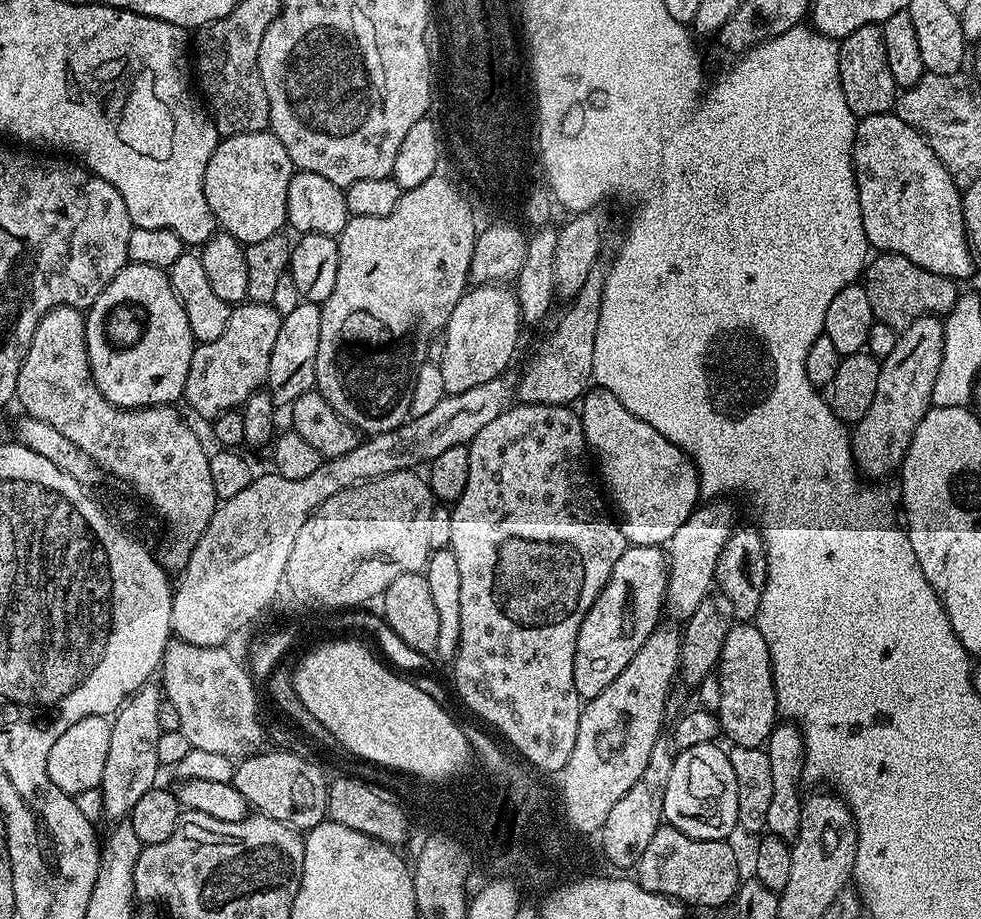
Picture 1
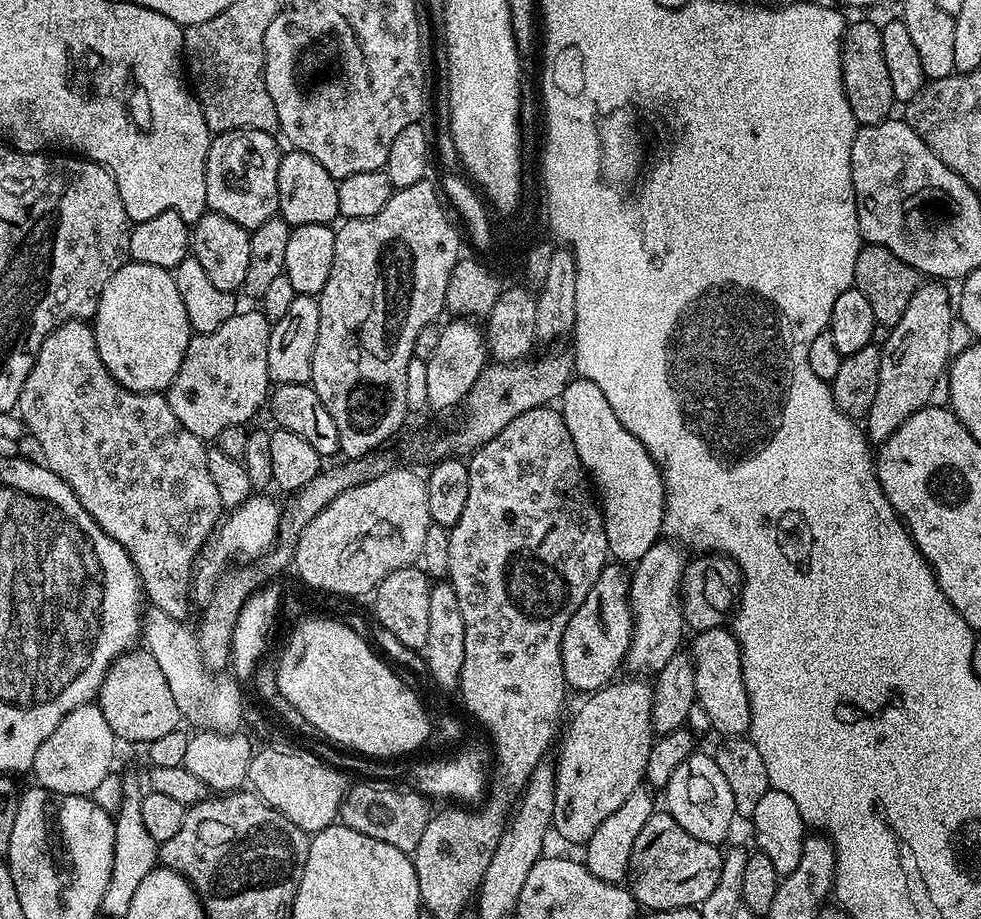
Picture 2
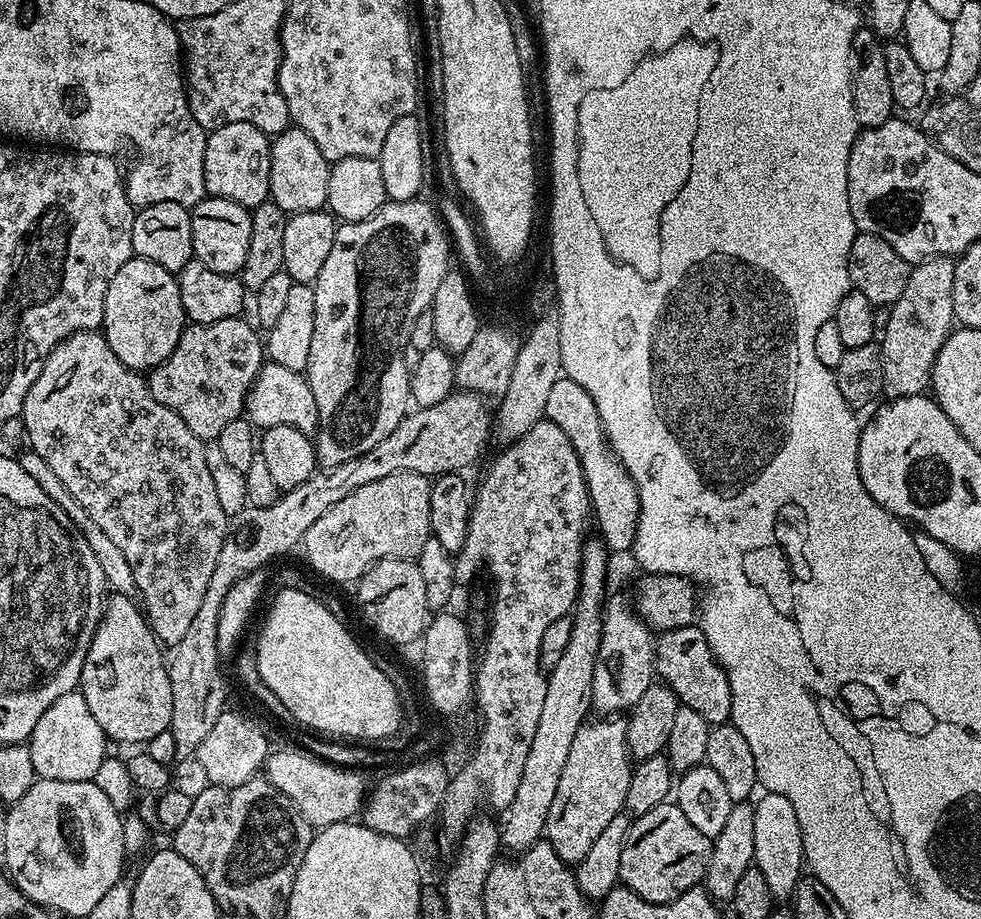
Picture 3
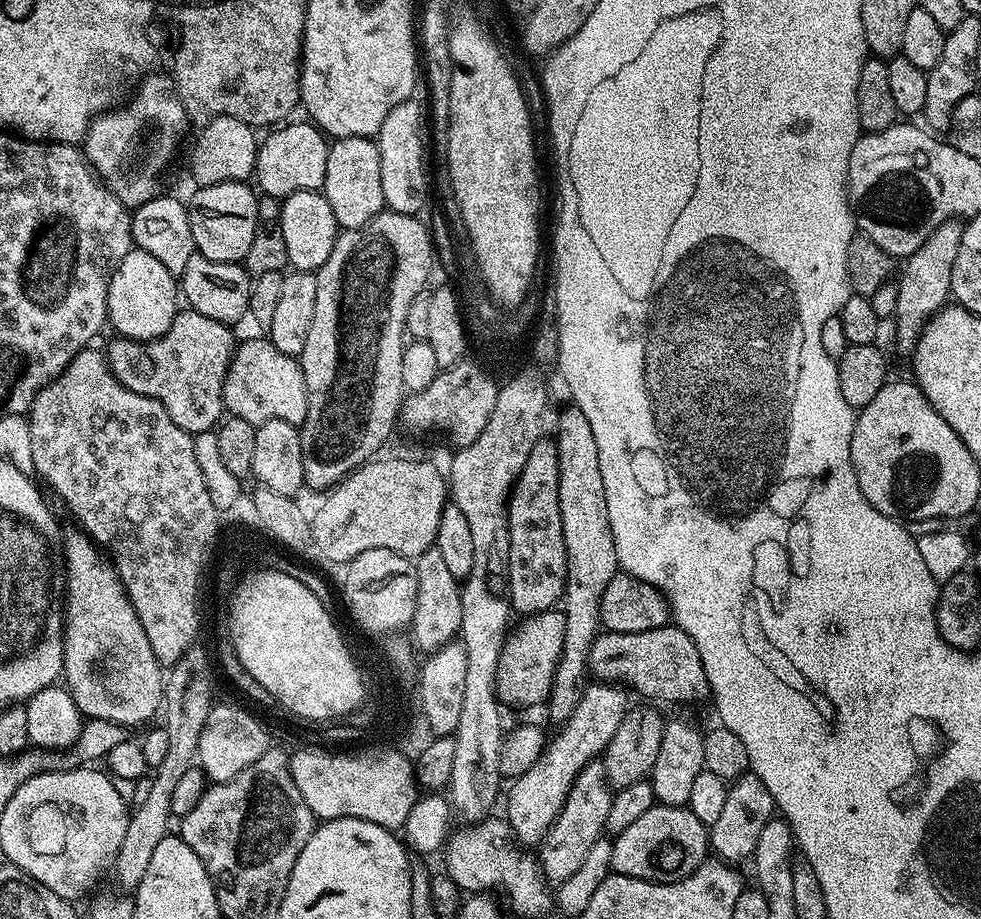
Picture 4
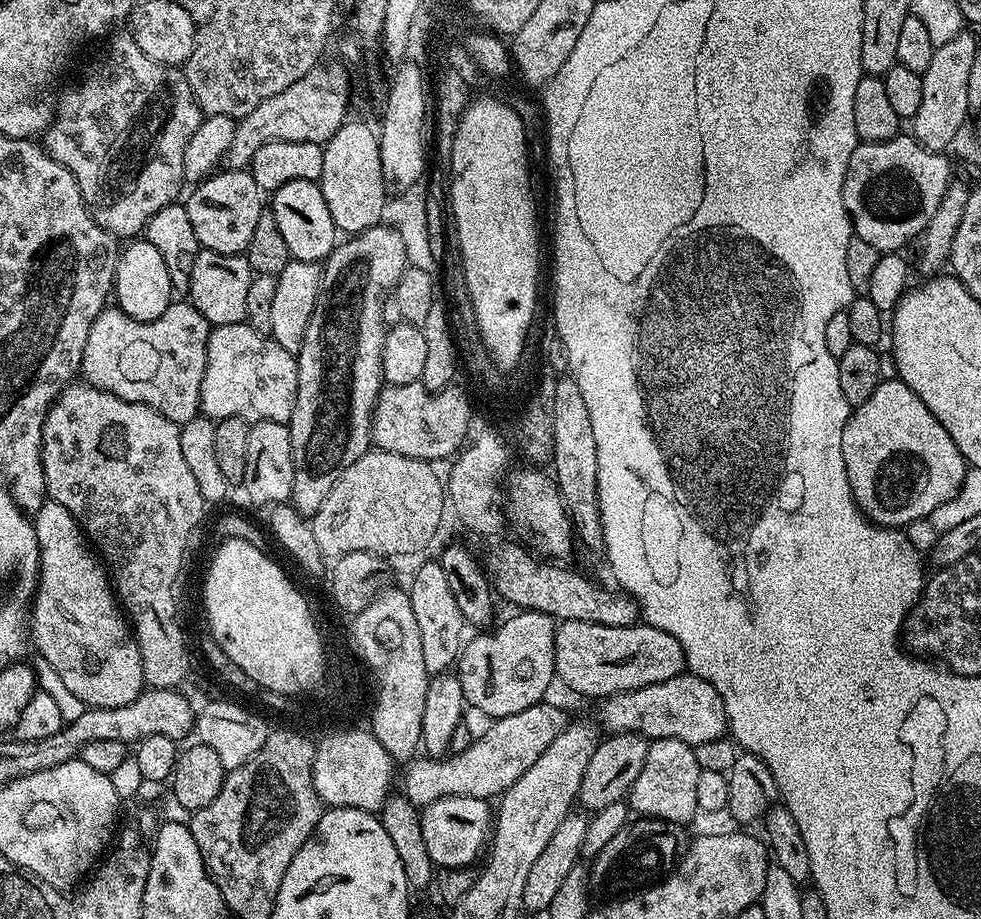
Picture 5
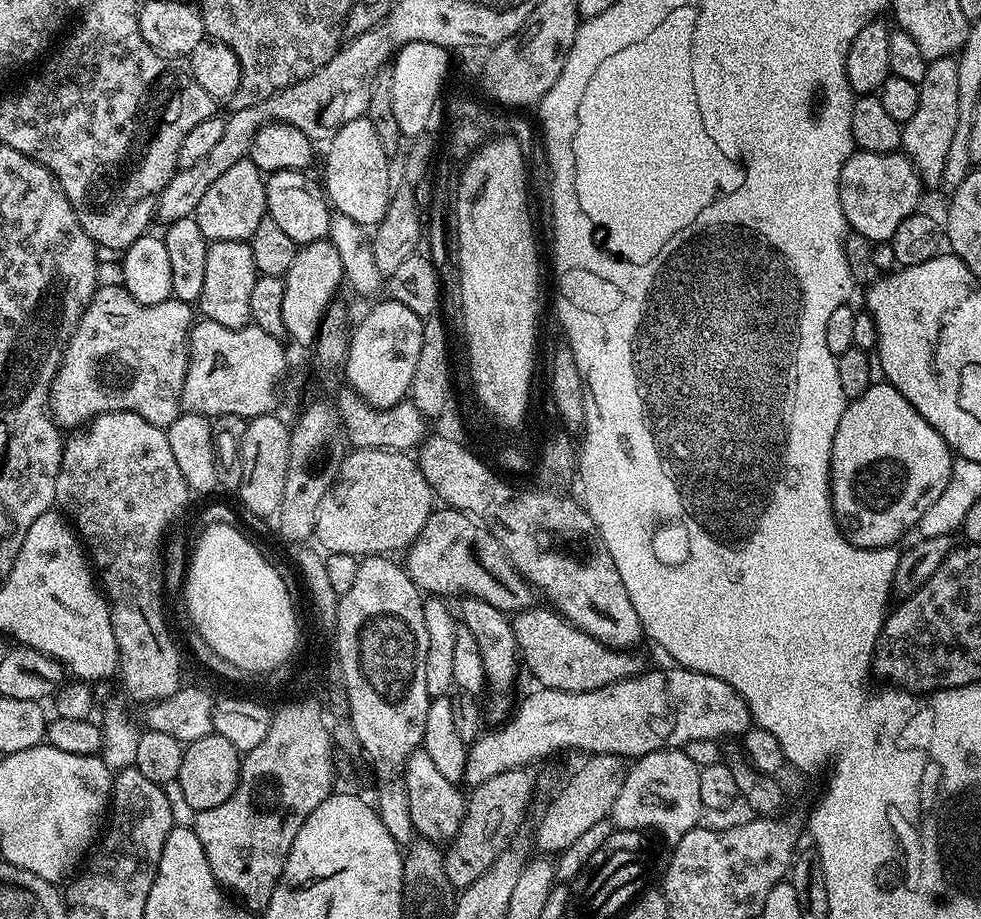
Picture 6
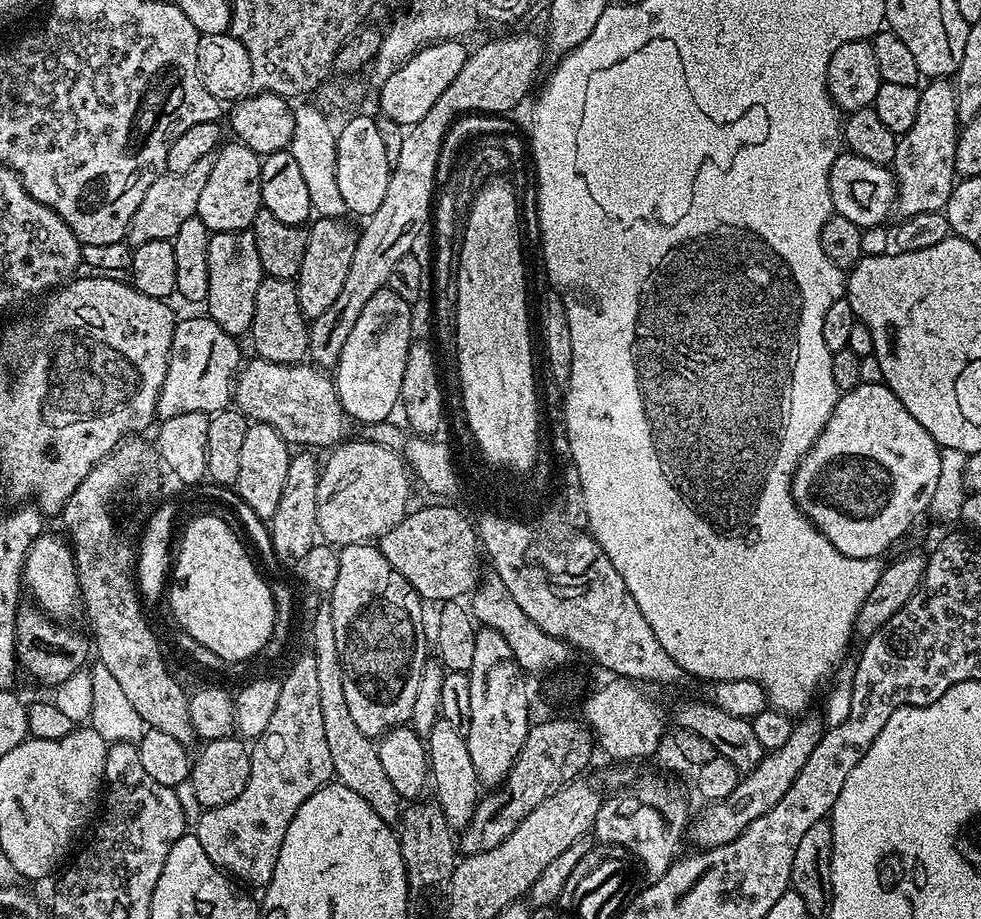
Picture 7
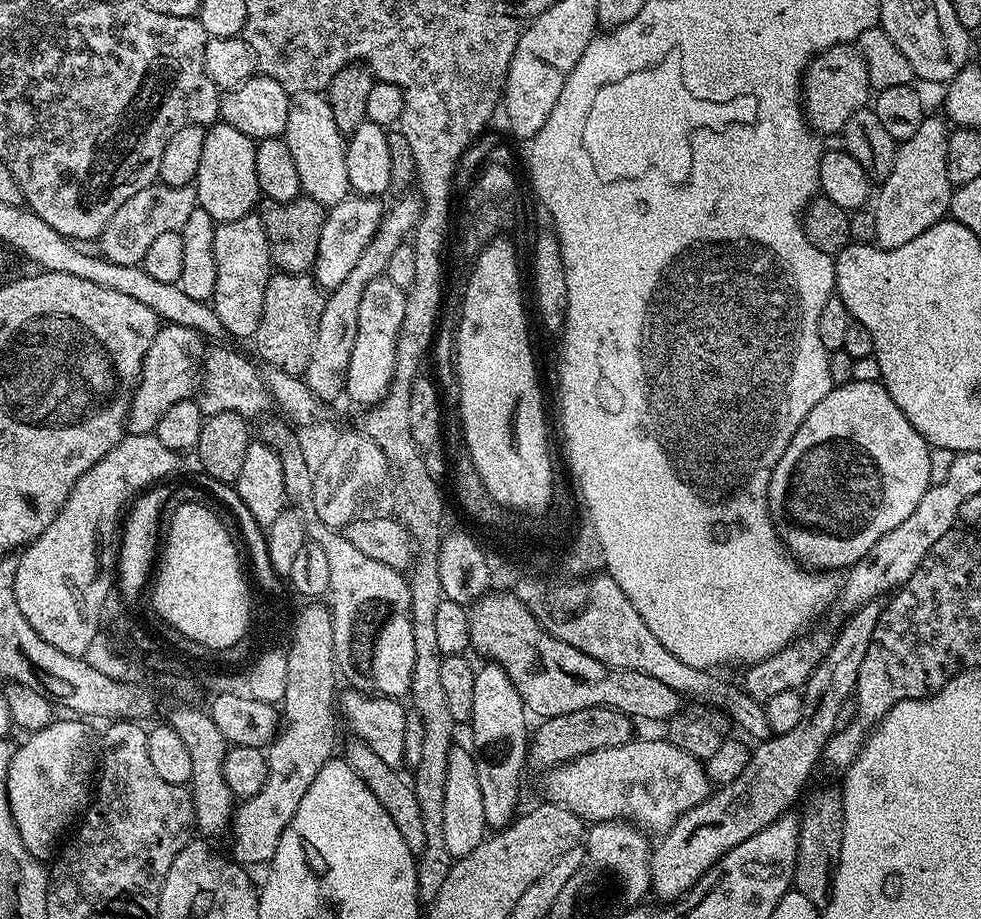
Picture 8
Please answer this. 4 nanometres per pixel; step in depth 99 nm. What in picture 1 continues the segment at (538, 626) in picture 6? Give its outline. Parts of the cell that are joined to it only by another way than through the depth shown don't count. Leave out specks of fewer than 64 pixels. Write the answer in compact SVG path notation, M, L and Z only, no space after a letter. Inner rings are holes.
M736 622L729 627L728 637L720 650L720 663L714 675L721 688L715 713L720 717L720 730L735 746L759 748L767 745L768 735L778 723L776 687L772 681L772 659L766 640L755 623Z

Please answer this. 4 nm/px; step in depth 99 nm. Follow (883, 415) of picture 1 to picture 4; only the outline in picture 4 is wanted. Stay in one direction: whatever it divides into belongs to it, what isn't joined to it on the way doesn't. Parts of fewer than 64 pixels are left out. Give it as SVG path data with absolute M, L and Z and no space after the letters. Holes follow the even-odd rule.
M959 219L948 220L914 254L910 254L903 261L904 269L899 269L897 286L898 304L894 315L896 322L896 348L900 352L912 354L916 344L924 333L929 320L949 303L952 287L950 286L950 270L954 270L954 257L958 255L958 246L962 242L964 224Z

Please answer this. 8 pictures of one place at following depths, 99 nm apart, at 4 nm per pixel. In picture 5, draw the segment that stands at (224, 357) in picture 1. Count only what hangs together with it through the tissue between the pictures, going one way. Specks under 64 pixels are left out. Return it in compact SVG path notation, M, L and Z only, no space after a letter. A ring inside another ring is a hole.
M174 302L156 320L135 320L119 306L105 306L90 326L86 350L79 366L83 379L98 390L114 394L126 402L138 402L158 410L170 422L181 425L200 412L202 376L206 374L206 346L210 325L191 302Z

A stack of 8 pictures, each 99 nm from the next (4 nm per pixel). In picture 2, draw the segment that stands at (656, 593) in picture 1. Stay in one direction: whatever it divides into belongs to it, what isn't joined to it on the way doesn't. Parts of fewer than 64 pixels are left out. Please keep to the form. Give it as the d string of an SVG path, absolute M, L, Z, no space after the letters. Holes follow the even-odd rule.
M609 562L601 570L590 594L586 594L582 606L574 610L574 618L570 618L562 634L562 670L564 683L569 689L577 688L583 694L591 694L613 683L617 675L615 672L622 668L624 656L632 641L632 602L628 598L629 590L629 569L623 563Z

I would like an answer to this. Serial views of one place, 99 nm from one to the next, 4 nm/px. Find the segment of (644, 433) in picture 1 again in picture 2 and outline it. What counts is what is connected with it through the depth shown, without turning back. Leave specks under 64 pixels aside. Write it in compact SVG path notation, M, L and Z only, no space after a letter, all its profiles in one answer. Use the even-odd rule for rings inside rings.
M573 378L566 386L558 401L558 410L566 422L566 430L570 430L570 438L574 438L574 450L578 450L578 458L582 462L588 479L594 485L598 497L600 511L604 517L606 542L608 551L617 561L635 562L650 550L650 546L658 543L664 526L664 480L660 477L660 468L652 455L642 446L622 422L618 422L618 414L610 410L610 402L606 402L606 394L594 386L594 382L583 378Z

